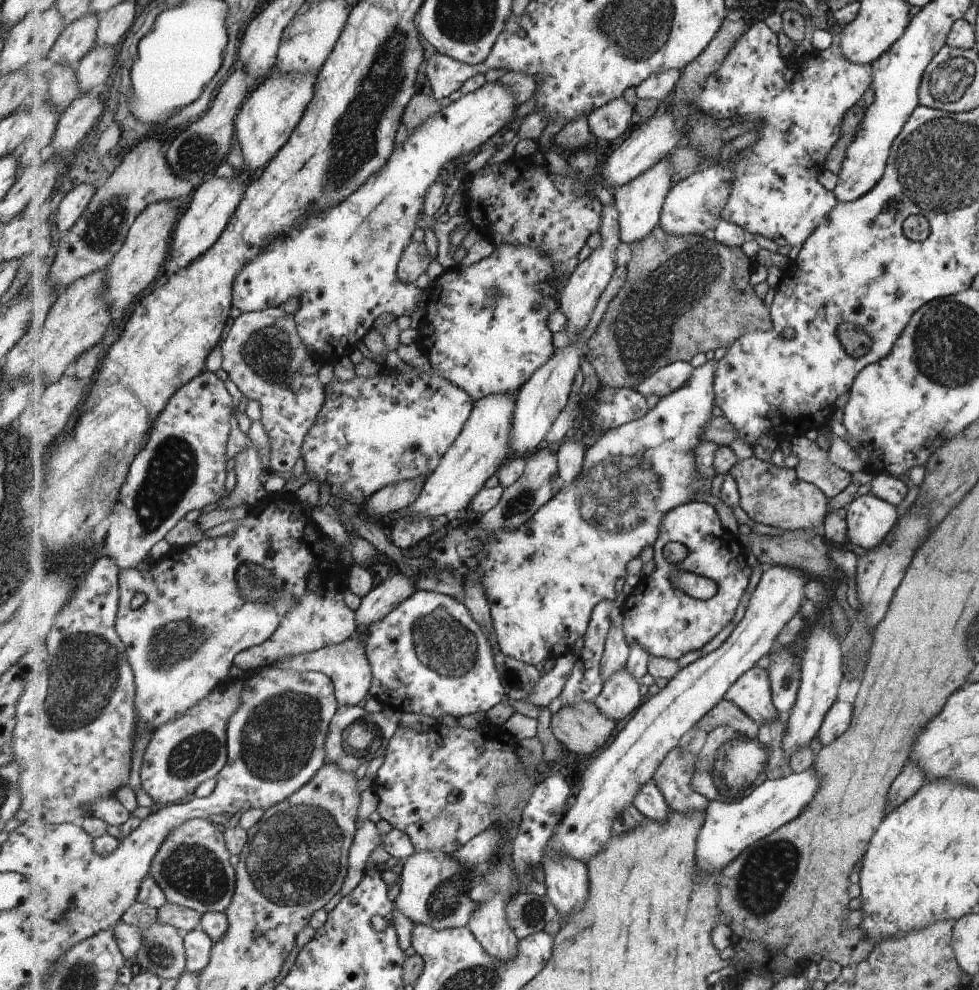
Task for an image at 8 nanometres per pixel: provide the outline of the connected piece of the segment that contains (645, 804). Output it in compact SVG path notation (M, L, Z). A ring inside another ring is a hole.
M655 780L639 790L634 806L644 817L653 818L655 822L671 820L671 808Z

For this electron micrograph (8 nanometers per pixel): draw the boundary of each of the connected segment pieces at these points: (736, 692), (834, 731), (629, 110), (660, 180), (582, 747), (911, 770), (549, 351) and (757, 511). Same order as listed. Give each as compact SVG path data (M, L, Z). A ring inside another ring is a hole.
M755 666L727 690L726 700L735 702L750 718L760 726L767 726L781 720L772 698L769 670Z
M835 702L826 721L823 722L819 739L824 746L840 738L851 726L855 714L855 703Z
M617 98L591 114L588 121L590 128L602 143L615 140L625 134L625 130L630 127L635 108L636 106L630 106L625 98Z
M669 154L661 158L659 164L655 164L653 168L613 192L617 210L619 210L620 238L623 243L630 246L639 240L644 240L662 223L663 208L675 184L675 166L671 164L671 154Z
M576 702L552 716L555 737L571 752L591 756L603 748L617 728L617 720L606 716L592 702Z
M909 761L890 786L886 814L889 814L893 808L897 808L899 804L903 804L909 796L913 796L925 782L926 780L921 774L921 770L917 768L917 764L911 764Z
M497 245L489 257L471 266L444 271L433 281L429 291L426 313L417 328L419 336L415 338L415 345L428 358L431 366L447 378L447 382L453 382L465 390L474 401L490 396L518 394L557 350L553 346L549 316L560 311L560 302L556 295L539 294L533 288L539 282L556 290L561 287L551 256L543 250L525 245Z
M755 456L738 461L730 472L737 480L741 509L756 523L787 531L813 529L825 525L829 499L815 484L799 479L795 468L779 468Z

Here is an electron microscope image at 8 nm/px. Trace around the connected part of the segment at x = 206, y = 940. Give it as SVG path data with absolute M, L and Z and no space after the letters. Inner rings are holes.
M201 928L184 935L186 971L200 974L210 964L216 943Z

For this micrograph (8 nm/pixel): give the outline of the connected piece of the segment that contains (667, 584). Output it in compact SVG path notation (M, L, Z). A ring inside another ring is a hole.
M692 501L671 510L666 518L663 518L662 526L659 528L658 542L654 545L653 560L656 563L656 569L650 576L640 578L637 588L631 590L620 609L624 615L625 636L627 636L629 647L637 642L653 657L679 660L681 656L694 650L701 650L705 644L711 642L725 626L731 624L741 604L741 598L749 586L751 568L747 566L747 552L748 549L743 545L741 537L725 530L725 526L721 524L719 512L709 502ZM679 571L689 571L696 576L713 580L718 586L717 594L708 600L697 600L685 594L683 590L673 588L671 574Z

